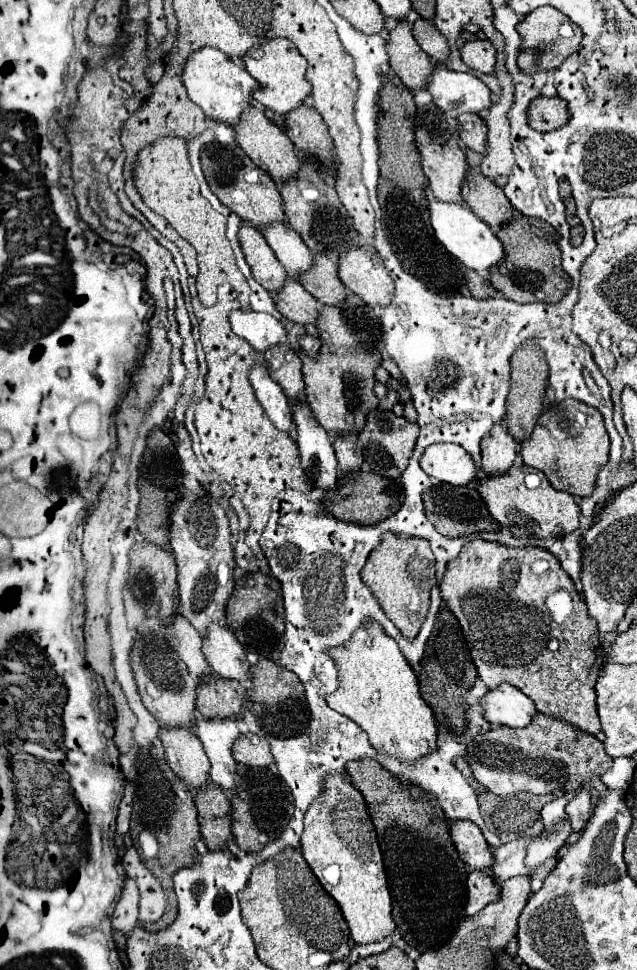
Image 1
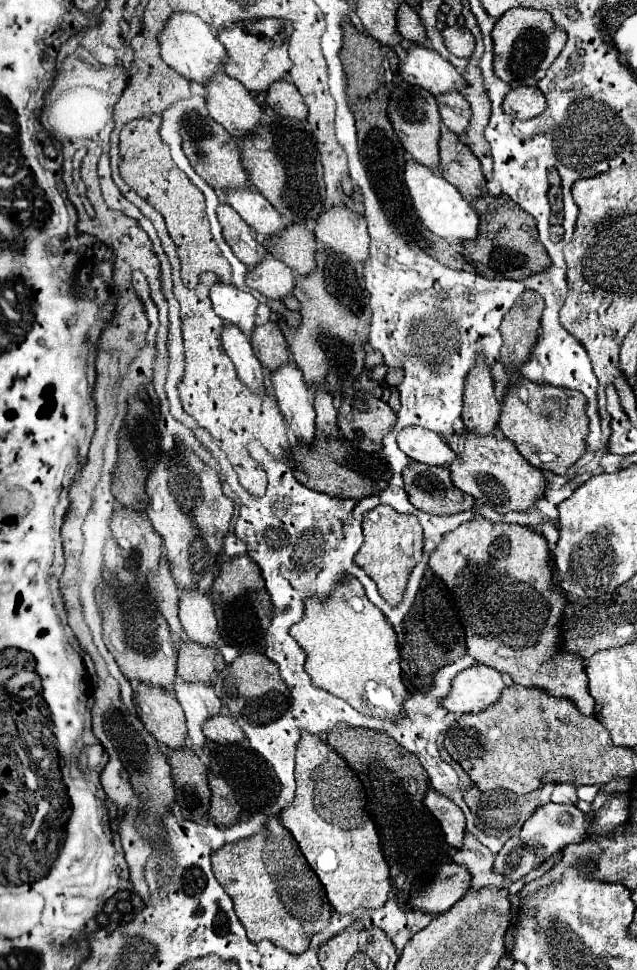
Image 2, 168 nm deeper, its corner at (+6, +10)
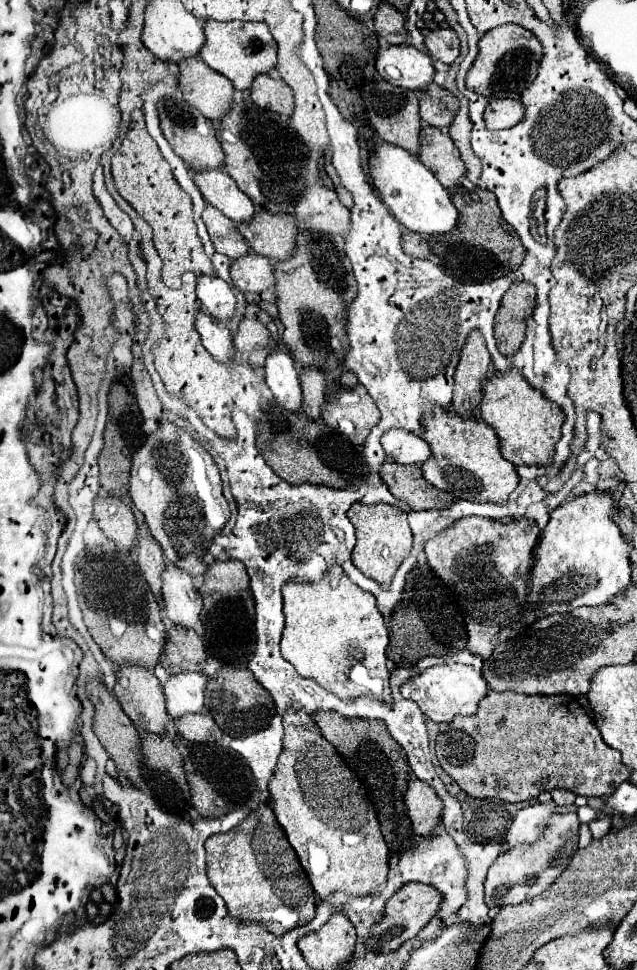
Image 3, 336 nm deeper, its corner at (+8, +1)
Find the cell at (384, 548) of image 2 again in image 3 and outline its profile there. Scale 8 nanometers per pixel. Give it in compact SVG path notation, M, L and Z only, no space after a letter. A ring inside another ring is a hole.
M354 503L348 509L348 519L356 527L356 545L352 549L352 563L370 579L380 581L380 585L388 587L398 565L408 557L412 549L412 531L406 521L406 513L396 509L394 505L364 505Z

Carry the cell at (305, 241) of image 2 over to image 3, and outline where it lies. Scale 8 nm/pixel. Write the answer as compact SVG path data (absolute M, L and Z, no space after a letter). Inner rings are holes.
M256 211L250 221L238 225L248 247L268 259L288 259L296 245L294 217L288 213Z

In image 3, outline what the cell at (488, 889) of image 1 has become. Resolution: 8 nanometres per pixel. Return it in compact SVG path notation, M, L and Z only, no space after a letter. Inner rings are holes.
M422 883L402 885L398 889L398 893L394 893L386 901L382 919L370 927L370 939L364 941L366 951L374 951L374 953L396 951L400 945L404 945L408 939L412 939L428 923L428 919L436 913L438 905L440 905L440 893L436 893L436 889L422 885Z

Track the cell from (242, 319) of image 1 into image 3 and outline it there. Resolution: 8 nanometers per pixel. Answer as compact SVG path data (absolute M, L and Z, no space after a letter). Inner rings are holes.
M200 275L196 281L196 295L202 303L202 309L216 319L230 319L234 315L236 297L226 281L220 277Z

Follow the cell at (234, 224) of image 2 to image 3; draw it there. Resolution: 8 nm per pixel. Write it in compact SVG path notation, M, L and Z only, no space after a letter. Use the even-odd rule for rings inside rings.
M206 205L206 209L202 211L202 221L206 223L212 245L218 253L228 255L230 259L236 259L248 253L248 245L242 233L236 229L236 223L230 221L222 211L218 211L212 205Z

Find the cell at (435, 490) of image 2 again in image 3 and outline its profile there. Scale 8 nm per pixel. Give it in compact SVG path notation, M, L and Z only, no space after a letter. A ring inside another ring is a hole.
M386 461L380 467L380 479L388 485L396 499L404 499L414 511L450 507L452 495L440 491L422 479L418 465L400 465Z

